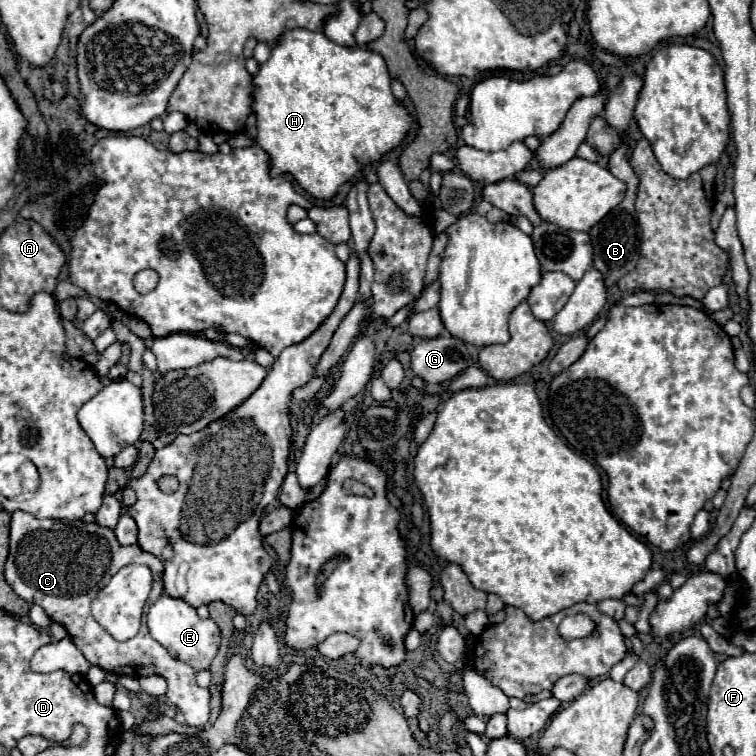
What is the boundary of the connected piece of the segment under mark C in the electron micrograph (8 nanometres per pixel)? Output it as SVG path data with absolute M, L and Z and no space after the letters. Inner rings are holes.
M16 511L12 513L10 525L10 555L6 561L6 581L8 585L28 603L40 605L52 621L58 621L70 633L74 645L84 653L84 657L114 675L130 675L130 677L148 677L162 675L168 681L170 703L178 707L178 711L186 717L186 723L192 727L202 727L210 719L210 693L208 689L200 689L194 679L194 669L184 665L184 661L176 661L170 653L156 643L146 625L146 611L142 617L142 625L138 635L128 641L116 641L110 633L106 633L92 617L90 605L92 599L104 589L110 579L124 567L126 563L144 563L152 569L154 581L146 603L146 610L162 595L162 571L164 565L152 553L144 553L138 545L124 547L116 541L116 535L108 527L100 527L96 523L84 521L54 521L54 519L38 519L30 513Z

